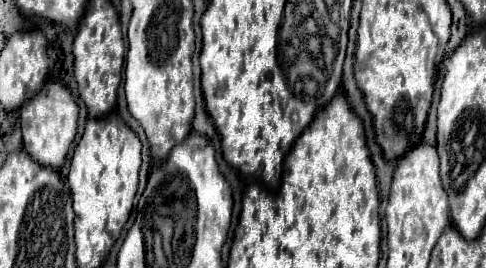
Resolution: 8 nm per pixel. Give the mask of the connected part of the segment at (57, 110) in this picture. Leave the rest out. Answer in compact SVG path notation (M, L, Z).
M47 81L41 91L37 91L25 105L19 109L21 113L21 131L23 131L23 149L31 155L31 159L39 161L39 165L47 165L59 169L65 161L65 155L77 135L77 103L69 89L61 83Z

